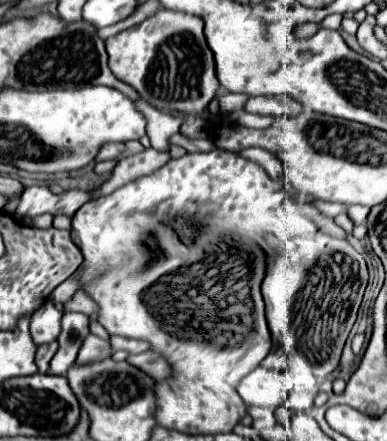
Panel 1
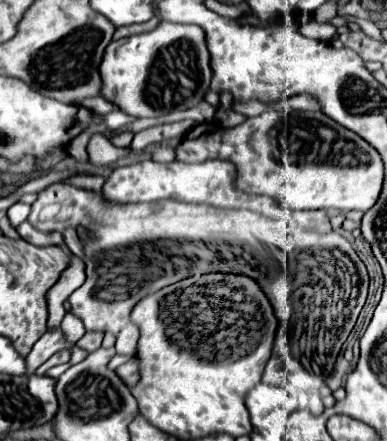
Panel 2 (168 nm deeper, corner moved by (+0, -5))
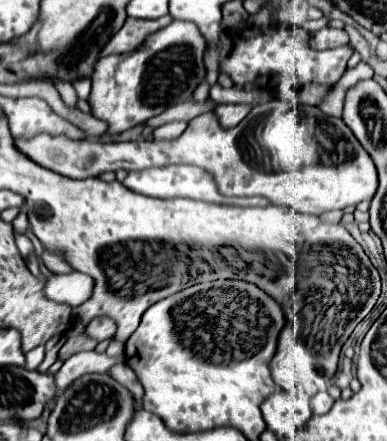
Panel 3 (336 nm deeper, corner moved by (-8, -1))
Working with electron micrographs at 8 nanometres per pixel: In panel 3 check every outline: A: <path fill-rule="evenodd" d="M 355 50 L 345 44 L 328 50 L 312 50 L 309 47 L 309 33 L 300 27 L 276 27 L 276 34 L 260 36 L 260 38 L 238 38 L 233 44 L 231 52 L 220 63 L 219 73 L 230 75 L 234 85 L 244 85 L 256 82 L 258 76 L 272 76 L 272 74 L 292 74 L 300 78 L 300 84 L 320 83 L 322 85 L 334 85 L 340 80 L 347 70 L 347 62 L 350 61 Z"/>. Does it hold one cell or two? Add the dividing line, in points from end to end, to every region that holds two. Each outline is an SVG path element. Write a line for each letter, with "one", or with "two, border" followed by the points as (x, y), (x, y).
A: one

